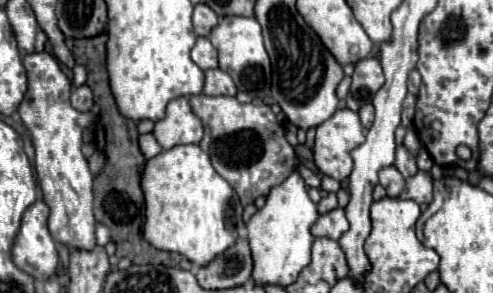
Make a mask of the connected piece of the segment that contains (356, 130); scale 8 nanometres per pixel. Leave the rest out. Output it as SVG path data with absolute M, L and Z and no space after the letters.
M343 108L337 110L329 120L317 126L313 158L319 172L345 180L353 170L351 150L363 144L363 126L359 122L357 112Z

